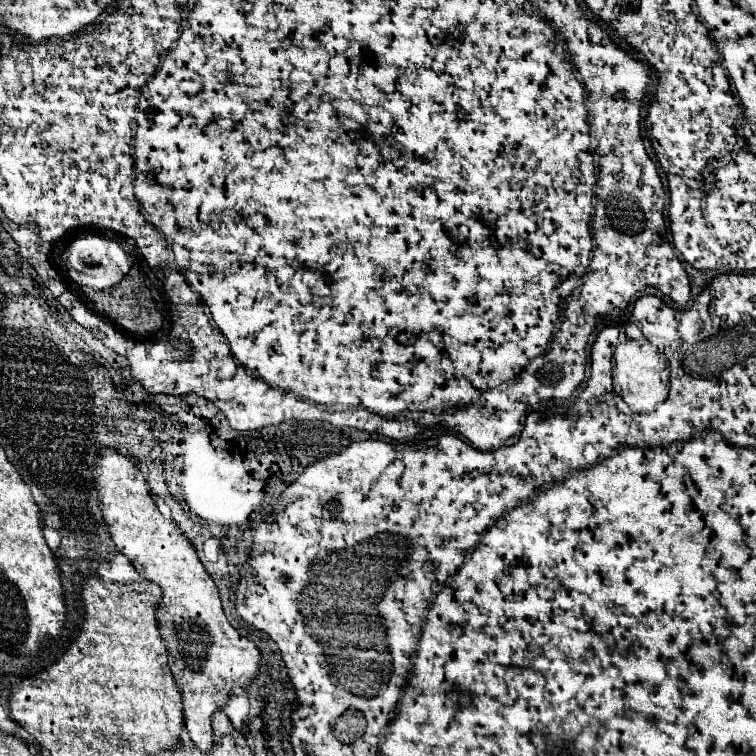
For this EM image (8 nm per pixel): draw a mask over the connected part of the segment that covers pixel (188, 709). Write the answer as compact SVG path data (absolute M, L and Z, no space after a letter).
M102 447L94 469L94 483L118 551L132 561L144 579L162 589L160 607L164 609L158 609L160 633L164 635L172 675L184 695L186 729L194 745L208 753L214 741L212 715L226 707L236 687L252 687L254 679L260 675L262 651L252 639L242 637L230 625L214 579L206 573L182 529L158 511L138 465L120 453L116 461L116 451Z

